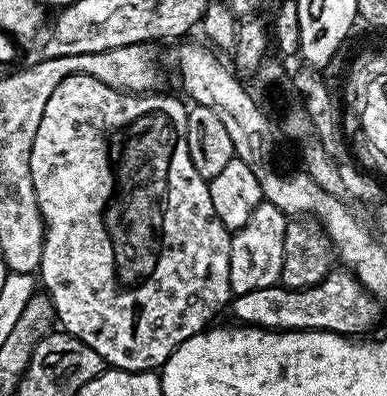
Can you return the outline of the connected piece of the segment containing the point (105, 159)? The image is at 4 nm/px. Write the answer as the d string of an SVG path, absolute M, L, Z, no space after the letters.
M70 75L53 89L45 113L41 113L41 125L37 125L37 137L33 137L33 149L29 153L29 173L33 177L33 189L37 193L37 205L43 215L43 252L37 272L43 278L42 287L51 296L55 306L58 326L67 334L85 341L103 358L104 364L120 371L155 371L162 368L167 358L189 337L204 330L219 310L230 304L233 296L229 285L229 249L232 232L227 230L213 209L213 197L209 197L208 180L193 169L193 157L189 157L187 140L188 104L182 98L160 93L132 93L119 91L88 75Z

